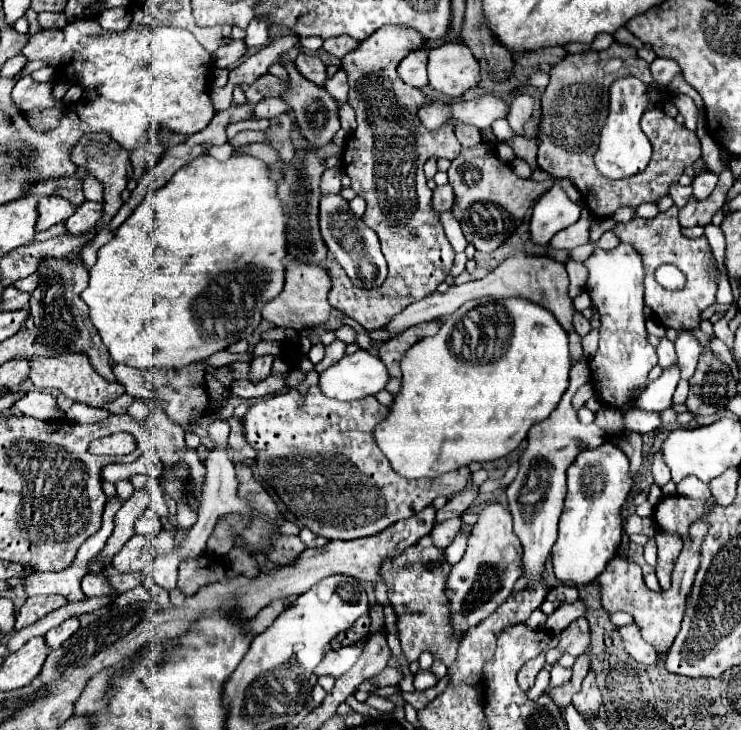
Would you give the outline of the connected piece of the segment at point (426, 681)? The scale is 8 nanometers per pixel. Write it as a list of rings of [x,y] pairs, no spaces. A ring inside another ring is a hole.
[[[418,670],[416,674],[414,674],[414,688],[416,690],[426,690],[426,688],[432,688],[436,684],[436,676],[432,674],[432,672],[428,672],[428,670]]]

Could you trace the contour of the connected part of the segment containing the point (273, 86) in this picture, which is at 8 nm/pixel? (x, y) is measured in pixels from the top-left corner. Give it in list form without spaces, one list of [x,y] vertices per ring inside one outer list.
[[[264,74],[256,82],[252,82],[252,84],[238,84],[238,86],[242,88],[242,92],[244,92],[244,96],[246,96],[246,100],[250,104],[258,104],[262,98],[282,94],[288,88],[288,82],[280,82],[272,74]]]

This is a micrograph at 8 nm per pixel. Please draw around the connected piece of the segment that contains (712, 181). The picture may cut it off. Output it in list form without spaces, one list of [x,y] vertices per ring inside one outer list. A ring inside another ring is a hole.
[[[706,172],[706,174],[700,174],[694,178],[692,182],[692,188],[694,188],[694,198],[698,200],[704,200],[712,194],[712,190],[716,188],[716,182],[718,182],[718,176],[712,174],[712,172]]]

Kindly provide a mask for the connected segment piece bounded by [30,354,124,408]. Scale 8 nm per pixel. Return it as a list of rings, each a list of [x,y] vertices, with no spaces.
[[[64,354],[64,356],[56,356],[56,358],[42,358],[42,360],[34,358],[30,362],[30,380],[38,390],[56,388],[72,402],[82,402],[82,404],[98,406],[98,408],[124,394],[122,384],[102,380],[102,376],[98,376],[94,372],[94,368],[90,366],[90,362],[86,360],[86,356],[80,356],[80,354]]]

